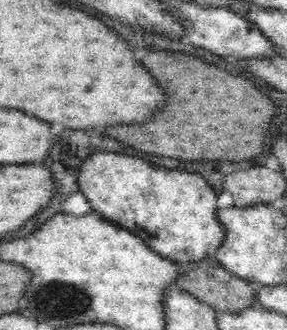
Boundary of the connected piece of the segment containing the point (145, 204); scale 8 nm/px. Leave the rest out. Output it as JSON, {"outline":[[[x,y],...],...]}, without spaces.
{"outline":[[[95,153],[81,167],[79,187],[95,212],[127,227],[155,253],[178,264],[214,256],[225,239],[218,216],[219,195],[201,175],[153,167],[149,161],[121,153]]]}

